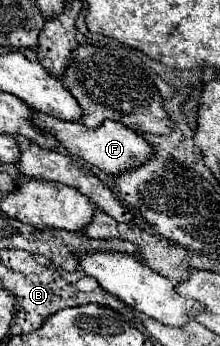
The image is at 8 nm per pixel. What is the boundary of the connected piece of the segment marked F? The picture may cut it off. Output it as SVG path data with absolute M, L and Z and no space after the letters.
M32 112L32 122L40 130L52 134L58 140L58 144L62 144L72 156L78 156L78 158L90 162L92 166L98 166L100 170L104 170L110 176L116 176L130 166L140 166L144 162L144 158L150 158L150 154L152 154L150 144L140 134L136 134L128 126L120 126L120 122L114 122L114 120L106 120L98 128L88 128L80 122L66 122L66 120L54 118L50 114Z

